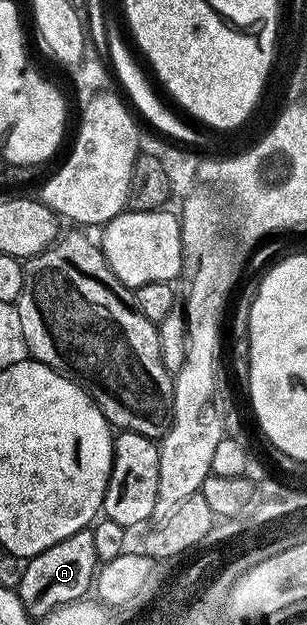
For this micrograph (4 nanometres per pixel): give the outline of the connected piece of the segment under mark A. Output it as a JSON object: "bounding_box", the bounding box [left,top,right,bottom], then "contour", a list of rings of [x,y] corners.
{"bounding_box":[16,530,99,604],"contour":[[[93,530],[77,531],[72,533],[72,537],[64,537],[64,541],[44,549],[44,553],[25,560],[23,567],[26,568],[23,569],[18,583],[16,582],[16,590],[23,601],[58,599],[54,601],[59,604],[75,603],[89,592],[86,591],[89,587],[91,590],[99,566]]]}

